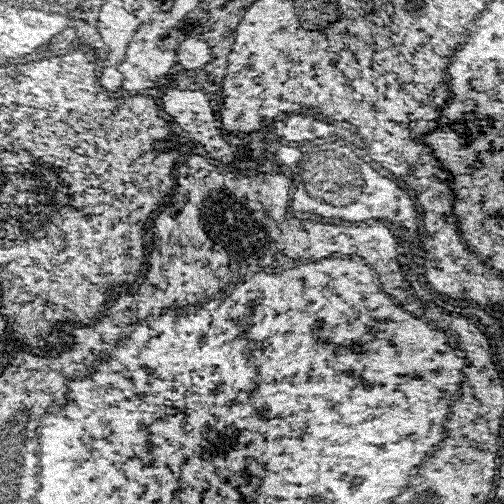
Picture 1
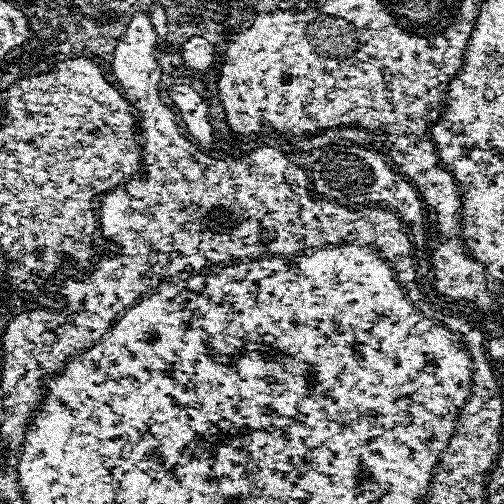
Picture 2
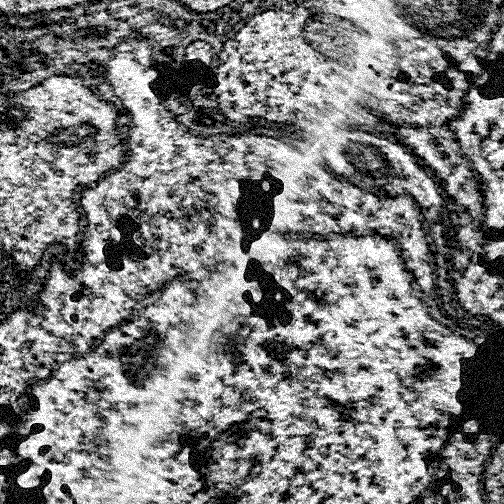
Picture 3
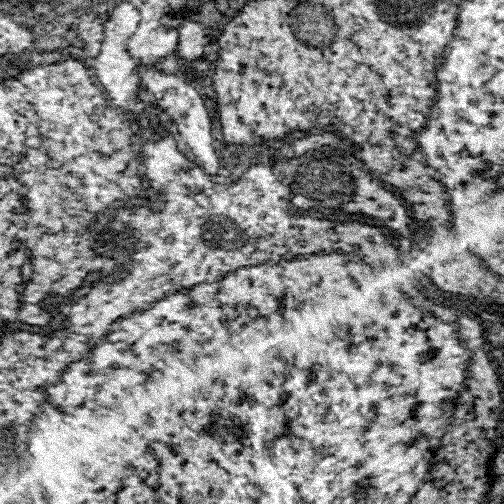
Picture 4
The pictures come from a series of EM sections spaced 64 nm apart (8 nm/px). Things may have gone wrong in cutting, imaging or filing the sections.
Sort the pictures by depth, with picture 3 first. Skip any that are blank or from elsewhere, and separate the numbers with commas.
3, 2, 4, 1

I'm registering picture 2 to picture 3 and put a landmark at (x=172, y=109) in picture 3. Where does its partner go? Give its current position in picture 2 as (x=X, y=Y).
(x=179, y=114)

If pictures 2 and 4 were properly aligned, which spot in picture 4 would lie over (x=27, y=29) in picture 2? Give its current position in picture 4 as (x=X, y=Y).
(x=8, y=38)

